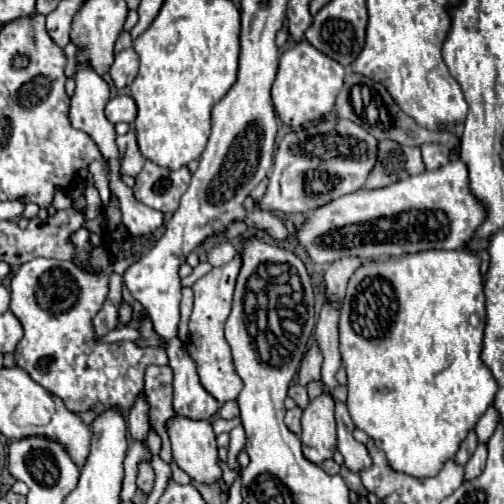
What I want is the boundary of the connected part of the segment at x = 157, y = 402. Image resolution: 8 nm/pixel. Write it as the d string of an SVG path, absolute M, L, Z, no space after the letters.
M149 365L145 369L145 401L149 403L149 429L153 429L161 437L161 451L159 457L169 463L171 461L171 447L169 447L169 435L165 431L165 423L169 415L173 415L171 405L171 391L169 383L173 381L173 371L169 371L169 365Z

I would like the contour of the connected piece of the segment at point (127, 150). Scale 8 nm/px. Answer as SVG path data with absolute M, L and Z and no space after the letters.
M131 127L125 135L117 137L117 147L119 147L119 161L121 161L121 173L137 177L141 167L145 165L145 157L139 153L137 139L135 139L135 129Z

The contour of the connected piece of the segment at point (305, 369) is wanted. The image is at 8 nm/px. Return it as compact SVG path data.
M313 341L311 347L307 349L301 367L299 367L299 383L307 385L313 381L321 381L321 363L323 363L323 355L319 345Z

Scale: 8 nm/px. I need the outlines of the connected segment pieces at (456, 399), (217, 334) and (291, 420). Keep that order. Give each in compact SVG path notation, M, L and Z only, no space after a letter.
M463 249L455 251L421 251L417 255L405 255L401 259L381 259L381 261L365 261L349 279L347 295L345 295L345 307L341 311L341 323L339 323L339 351L343 357L343 365L347 371L347 407L349 415L357 429L365 431L373 443L385 453L387 463L393 471L405 473L409 477L425 479L433 477L441 471L441 467L455 457L459 445L467 437L467 433L477 425L479 417L487 411L487 407L493 403L497 393L497 381L491 375L491 371L481 361L481 339L485 329L485 295L483 295L483 277L479 271L481 259L473 253L467 253Z
M235 255L233 261L229 261L225 267L211 269L207 275L203 275L193 285L195 305L193 305L193 313L191 313L191 321L189 321L187 349L189 349L189 355L197 363L197 373L201 377L201 385L221 405L237 399L239 391L243 389L243 381L235 373L235 367L233 367L229 343L225 341L225 335L223 335L223 325L225 325L225 319L229 317L229 311L231 311L231 297L233 297L233 287L235 287L239 267L241 267L241 257Z
M299 407L289 409L287 415L285 415L285 423L287 423L287 427L289 427L291 433L301 435L301 409Z

